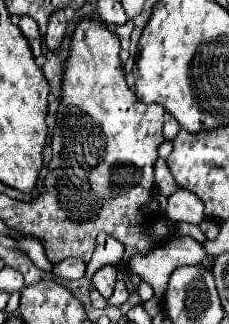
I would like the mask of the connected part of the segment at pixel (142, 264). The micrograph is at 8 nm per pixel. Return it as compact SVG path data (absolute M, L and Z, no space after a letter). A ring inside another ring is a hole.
M173 237L155 245L145 255L133 255L123 269L123 275L135 273L145 279L153 289L155 297L163 299L171 273L181 265L205 265L211 267L207 253L201 243L191 237Z

